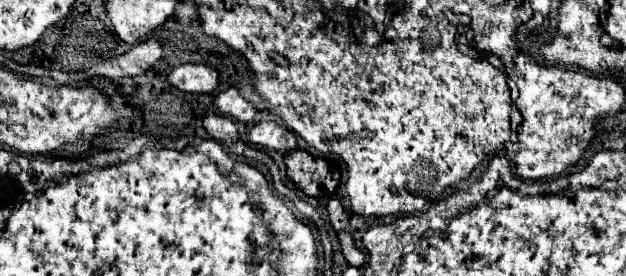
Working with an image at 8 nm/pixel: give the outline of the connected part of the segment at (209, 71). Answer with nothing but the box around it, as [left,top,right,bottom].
[166,64,218,94]

